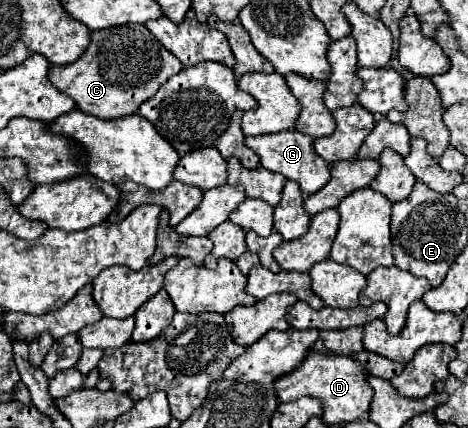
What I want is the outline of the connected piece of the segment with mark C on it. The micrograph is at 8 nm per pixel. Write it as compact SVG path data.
M124 24L92 32L86 52L72 64L52 66L50 80L60 92L68 94L82 112L102 120L116 120L136 114L140 104L152 98L158 88L182 68L182 62L158 44L144 24Z

